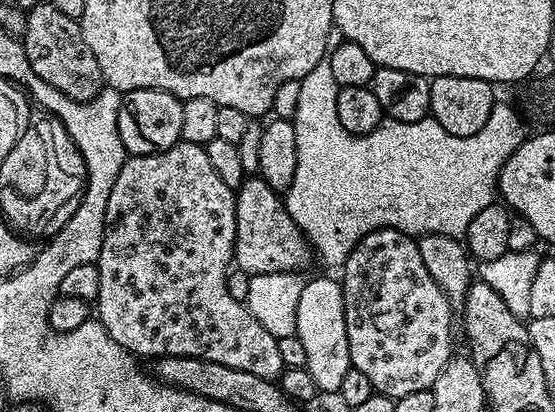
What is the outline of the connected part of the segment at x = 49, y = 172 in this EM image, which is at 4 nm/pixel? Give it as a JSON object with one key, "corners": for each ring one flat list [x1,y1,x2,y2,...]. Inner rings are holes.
{"corners":[[38,110,35,113,23,127,22,132,34,132,36,130,36,134,42,136,42,140,44,140,44,168,40,170,42,172,40,174,42,186,34,196,30,196,26,200,26,206,32,206,32,208,44,206,44,210,42,210,38,222,34,222,30,226,22,226,17,231,30,238,35,238,34,236,51,238,69,222,70,216,77,210,80,196,86,185,83,176,87,170,81,152,69,133,66,132,63,122,48,114,47,111]]}

